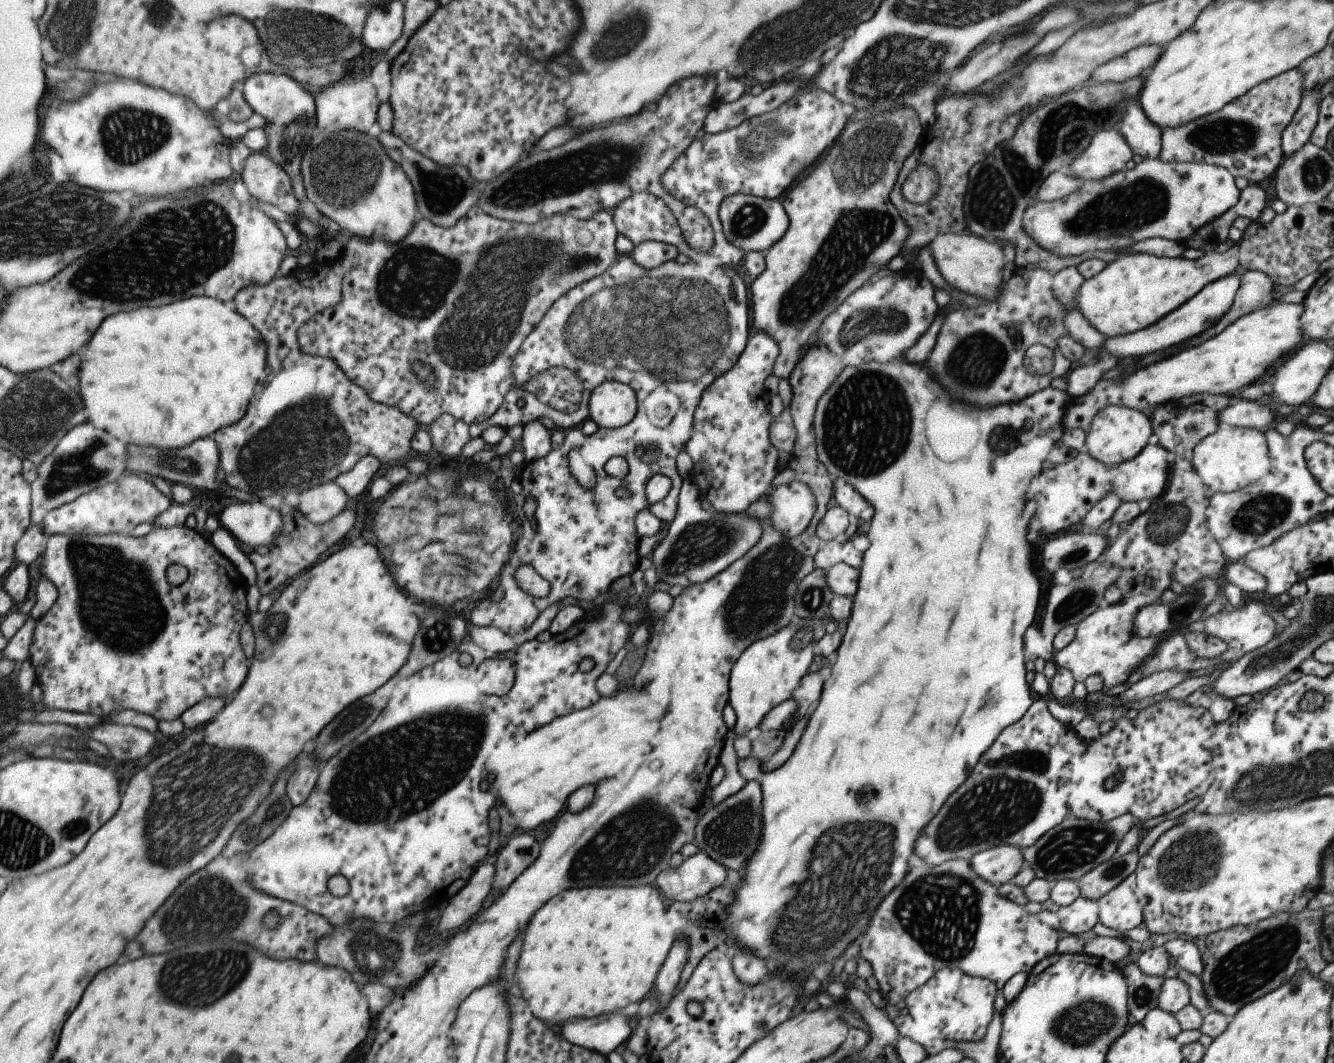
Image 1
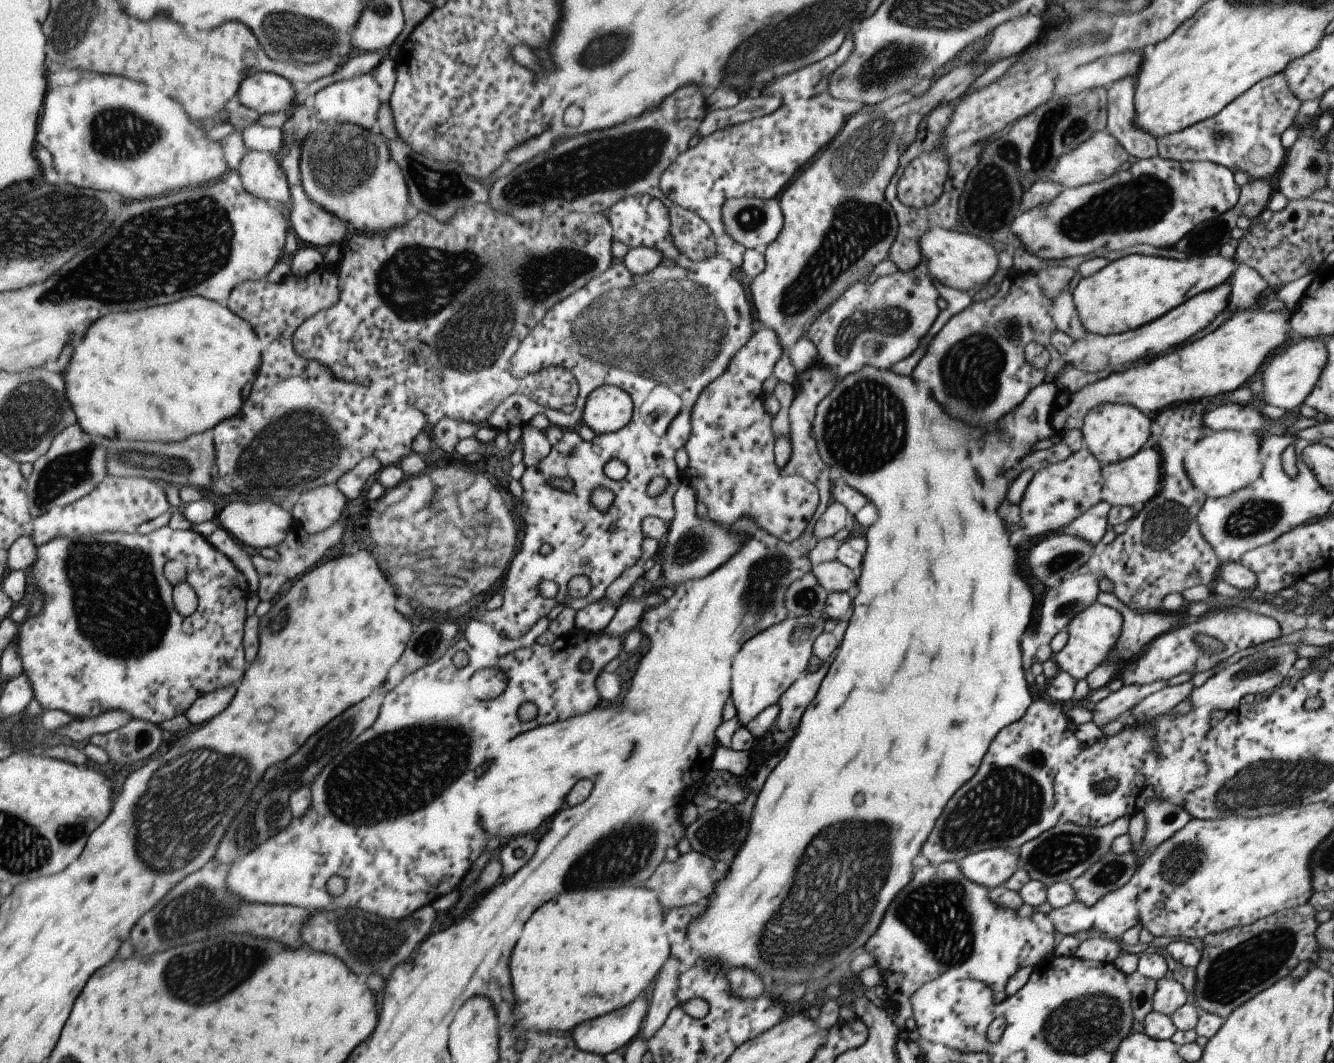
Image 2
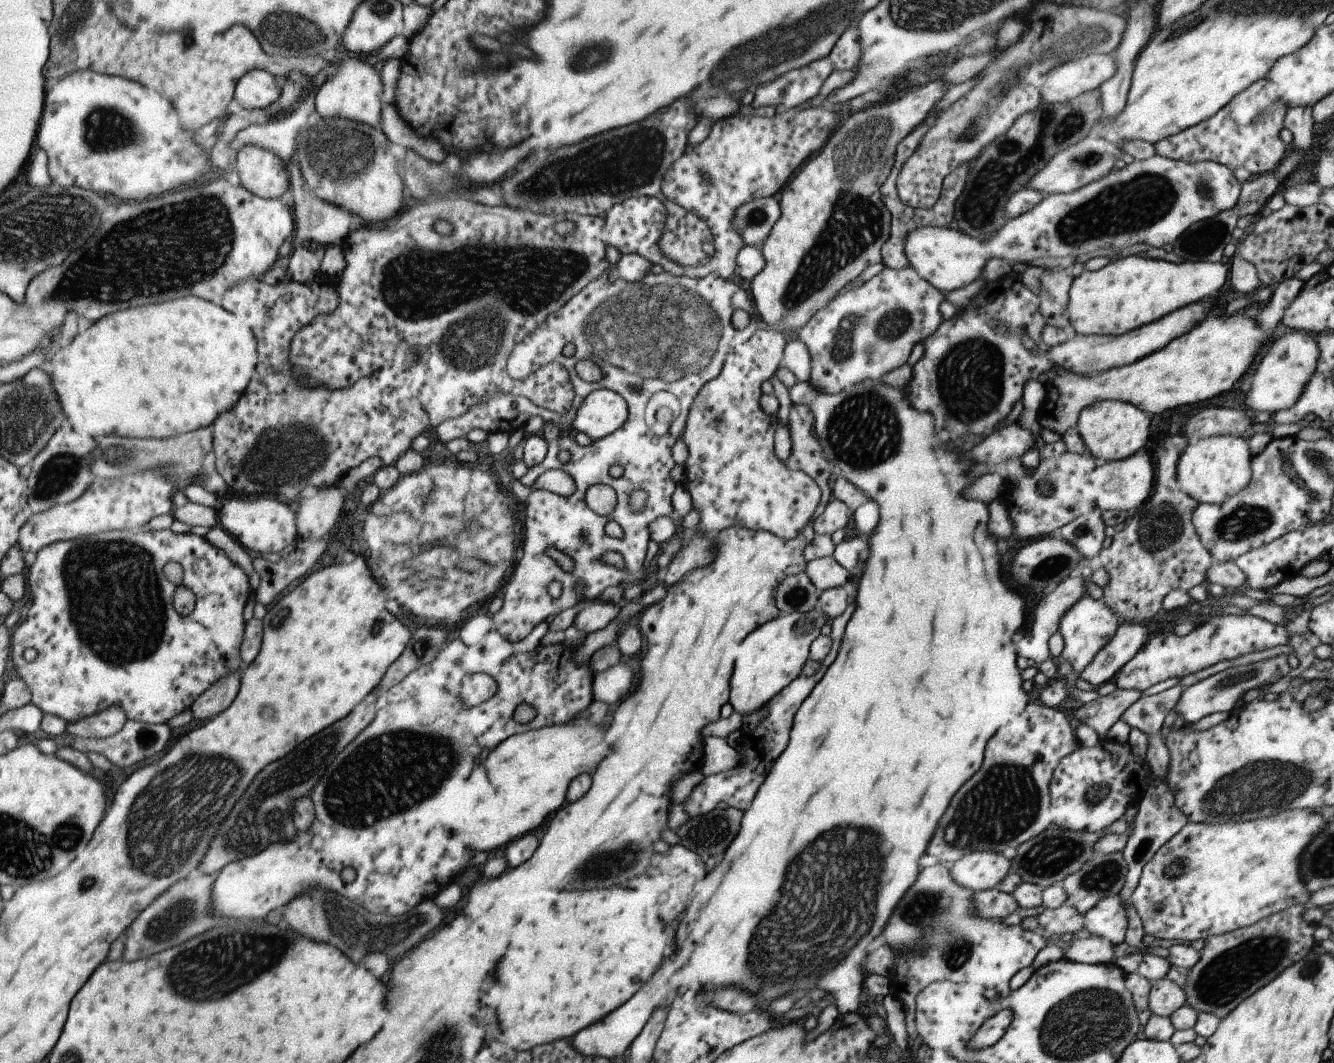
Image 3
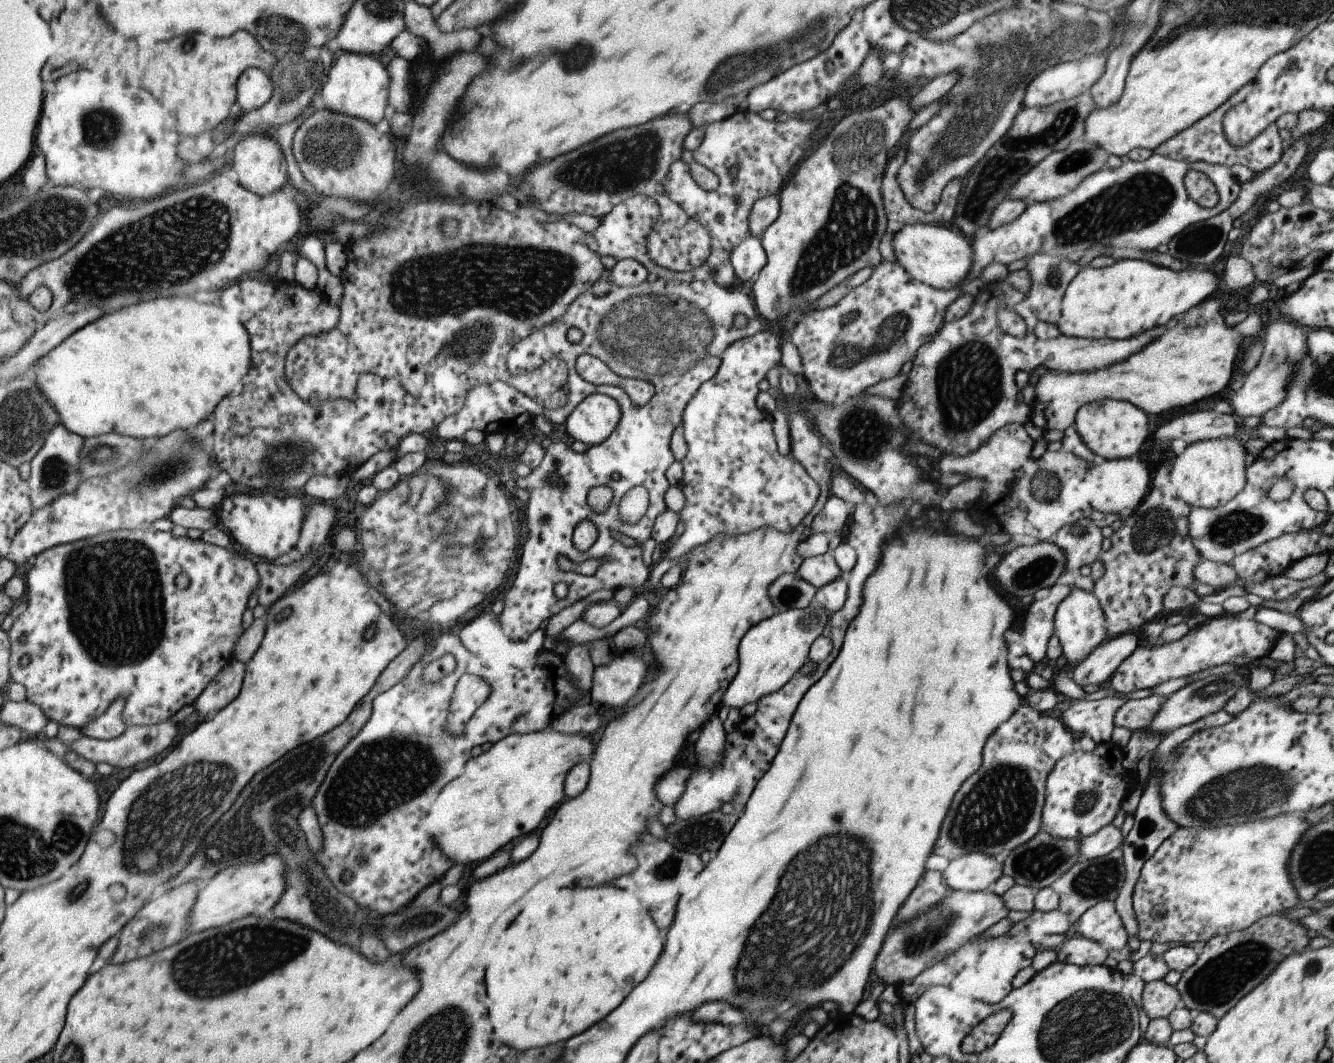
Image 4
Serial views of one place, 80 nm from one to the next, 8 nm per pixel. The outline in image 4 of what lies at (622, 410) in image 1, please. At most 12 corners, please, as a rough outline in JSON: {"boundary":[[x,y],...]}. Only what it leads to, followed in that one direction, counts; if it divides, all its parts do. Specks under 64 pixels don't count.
{"boundary":[[588,394],[567,416],[566,433],[590,447],[620,419],[617,401]]}

